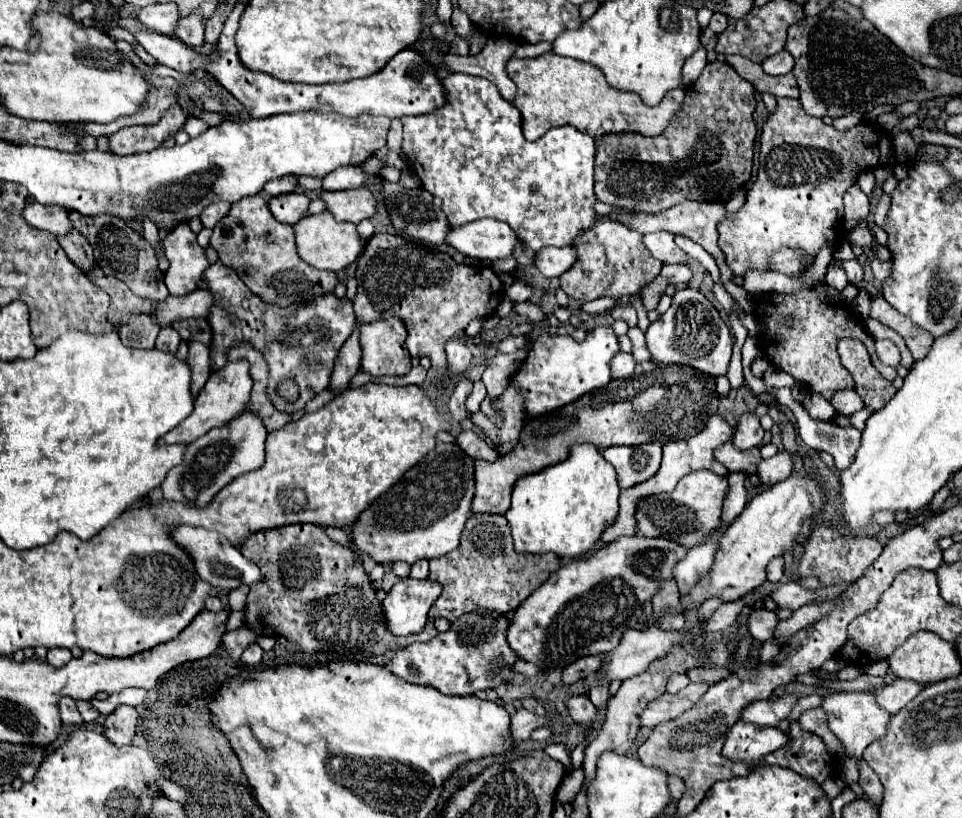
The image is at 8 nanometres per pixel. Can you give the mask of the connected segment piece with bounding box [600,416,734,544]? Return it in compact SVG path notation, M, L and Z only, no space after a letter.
M712 416L712 418L708 420L708 426L706 426L700 434L696 434L696 436L692 436L692 438L688 438L688 440L666 442L660 470L658 470L656 476L652 476L650 480L646 480L646 482L642 482L642 484L636 484L636 486L632 486L632 488L628 488L628 490L622 490L622 494L620 494L620 514L618 514L618 520L616 520L612 526L608 526L608 530L604 530L600 542L602 542L602 544L610 544L610 542L618 540L620 536L634 536L634 534L638 532L638 528L636 528L636 518L634 518L636 508L638 508L638 502L644 500L644 498L648 498L648 496L656 496L656 494L662 494L662 492L672 492L674 486L678 484L678 480L684 478L686 474L690 474L690 470L692 470L692 472L696 472L696 470L710 470L710 472L714 472L714 474L726 476L728 470L724 470L724 466L720 466L720 462L714 460L712 452L714 452L718 446L722 446L724 442L728 442L728 440L732 438L732 434L734 434L734 428L728 426L728 422L726 422L724 418Z

